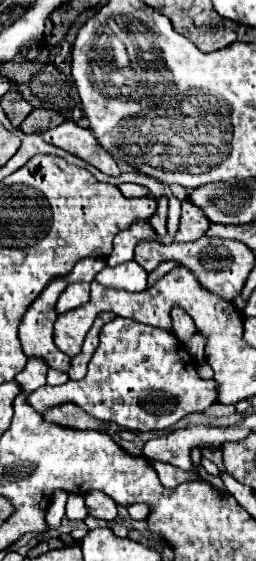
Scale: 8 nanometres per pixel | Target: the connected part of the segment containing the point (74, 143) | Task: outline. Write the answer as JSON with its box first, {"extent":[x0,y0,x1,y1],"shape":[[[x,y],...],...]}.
{"extent":[41,121,119,177],"shape":[[[65,121],[57,125],[51,131],[45,131],[41,135],[47,143],[57,145],[77,157],[81,157],[85,163],[97,167],[101,173],[109,177],[119,177],[119,167],[117,161],[113,161],[113,155],[109,155],[93,137],[89,129],[81,129],[73,121]]]}

